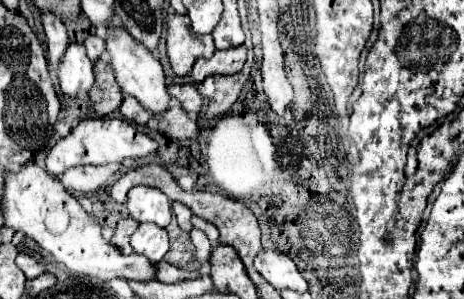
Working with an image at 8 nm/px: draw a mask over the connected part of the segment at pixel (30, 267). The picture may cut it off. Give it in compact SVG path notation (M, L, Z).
M19 253L17 255L17 267L21 267L21 271L25 273L25 277L27 279L35 279L35 277L39 277L39 275L43 275L47 269L35 259L35 257L31 257L29 253Z

